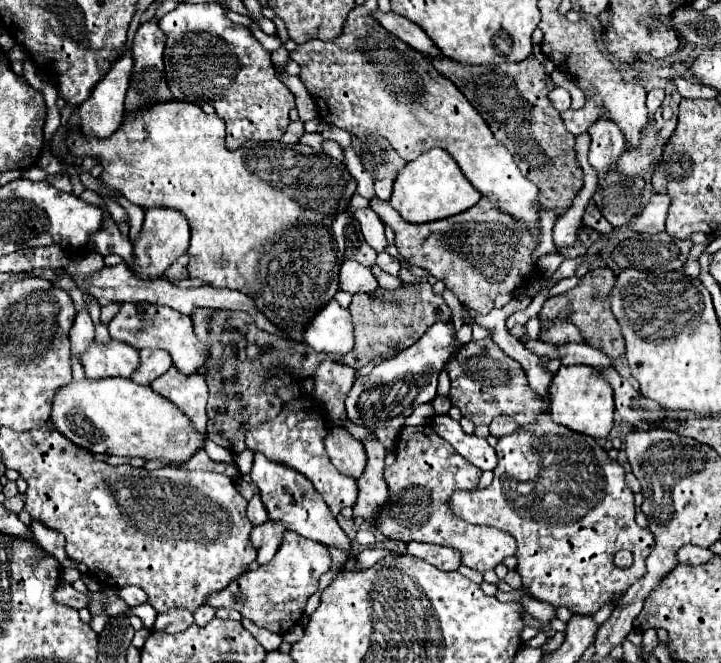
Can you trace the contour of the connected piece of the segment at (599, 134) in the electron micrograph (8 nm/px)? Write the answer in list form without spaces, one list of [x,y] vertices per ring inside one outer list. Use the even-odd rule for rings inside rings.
[[[603,116],[601,122],[591,124],[587,130],[591,136],[591,150],[589,150],[589,162],[597,170],[597,174],[603,174],[615,164],[615,160],[625,152],[625,138],[623,132],[609,120],[609,116]]]

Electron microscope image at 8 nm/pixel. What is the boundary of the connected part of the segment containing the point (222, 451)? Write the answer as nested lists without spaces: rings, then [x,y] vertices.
[[[207,440],[207,444],[205,444],[205,452],[207,452],[215,462],[233,462],[231,452],[229,452],[227,448],[211,442],[211,440]]]

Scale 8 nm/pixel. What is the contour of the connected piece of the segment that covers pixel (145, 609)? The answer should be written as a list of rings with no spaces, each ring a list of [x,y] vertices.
[[[143,604],[143,606],[137,606],[137,608],[131,608],[131,612],[137,614],[143,620],[145,628],[151,628],[155,618],[157,618],[157,612],[155,612],[155,608],[151,604]]]

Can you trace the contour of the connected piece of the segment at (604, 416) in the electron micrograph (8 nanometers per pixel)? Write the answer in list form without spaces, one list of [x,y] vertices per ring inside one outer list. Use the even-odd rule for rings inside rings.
[[[561,366],[553,376],[549,388],[549,414],[553,422],[571,428],[573,432],[587,434],[593,438],[607,438],[613,428],[613,390],[603,380],[603,376],[591,366]]]

